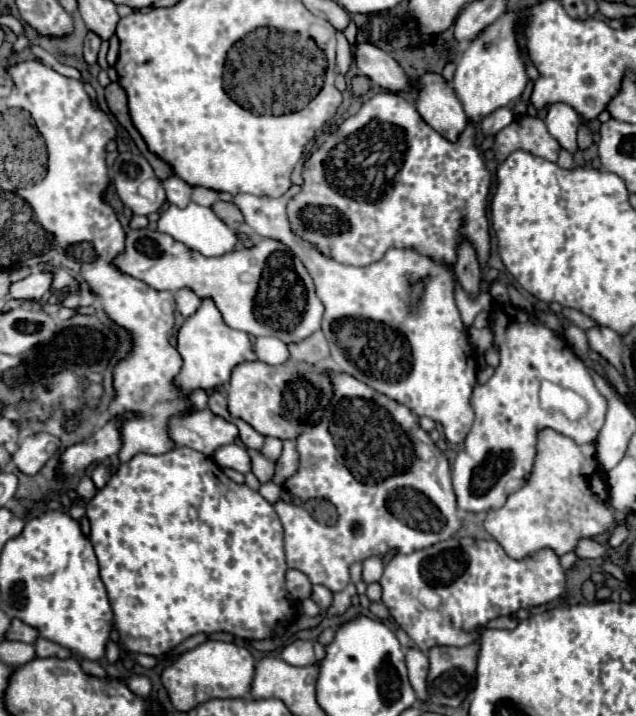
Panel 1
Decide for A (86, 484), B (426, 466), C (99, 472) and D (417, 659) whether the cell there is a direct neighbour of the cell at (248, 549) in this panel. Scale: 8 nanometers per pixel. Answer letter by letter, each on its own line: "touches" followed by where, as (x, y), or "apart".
A: touches (92, 497)
B: touches (283, 534)
C: touches (107, 482)
D: apart

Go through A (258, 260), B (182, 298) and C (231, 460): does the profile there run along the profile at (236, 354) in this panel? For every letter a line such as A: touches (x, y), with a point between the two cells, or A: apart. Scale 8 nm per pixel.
A: touches (224, 319)
B: touches (194, 311)
C: apart

